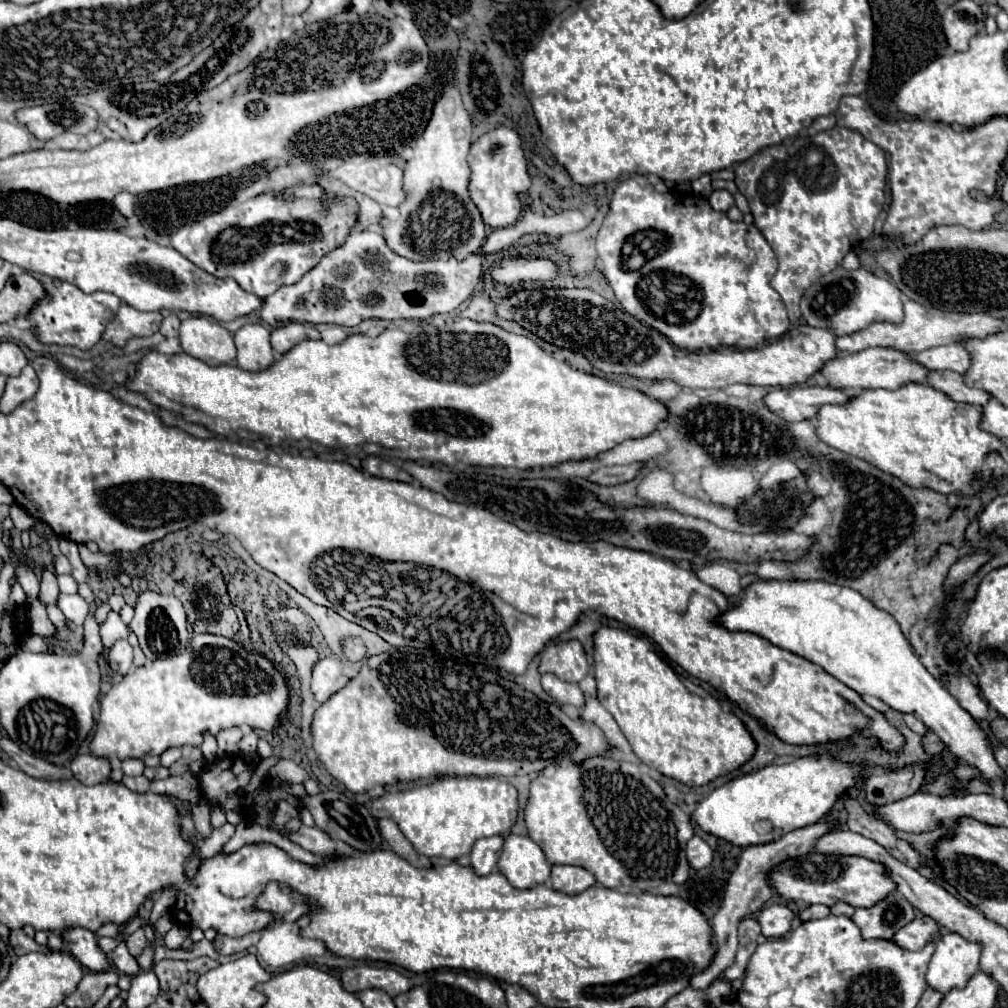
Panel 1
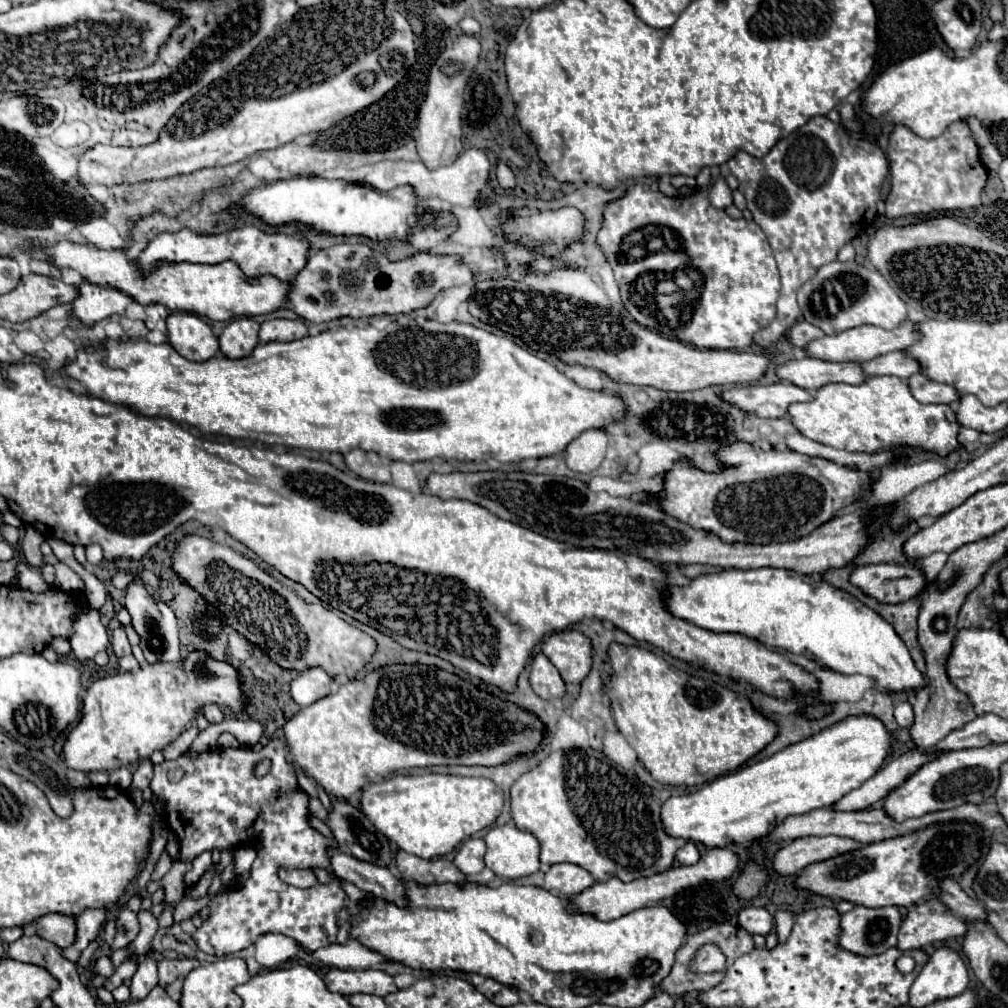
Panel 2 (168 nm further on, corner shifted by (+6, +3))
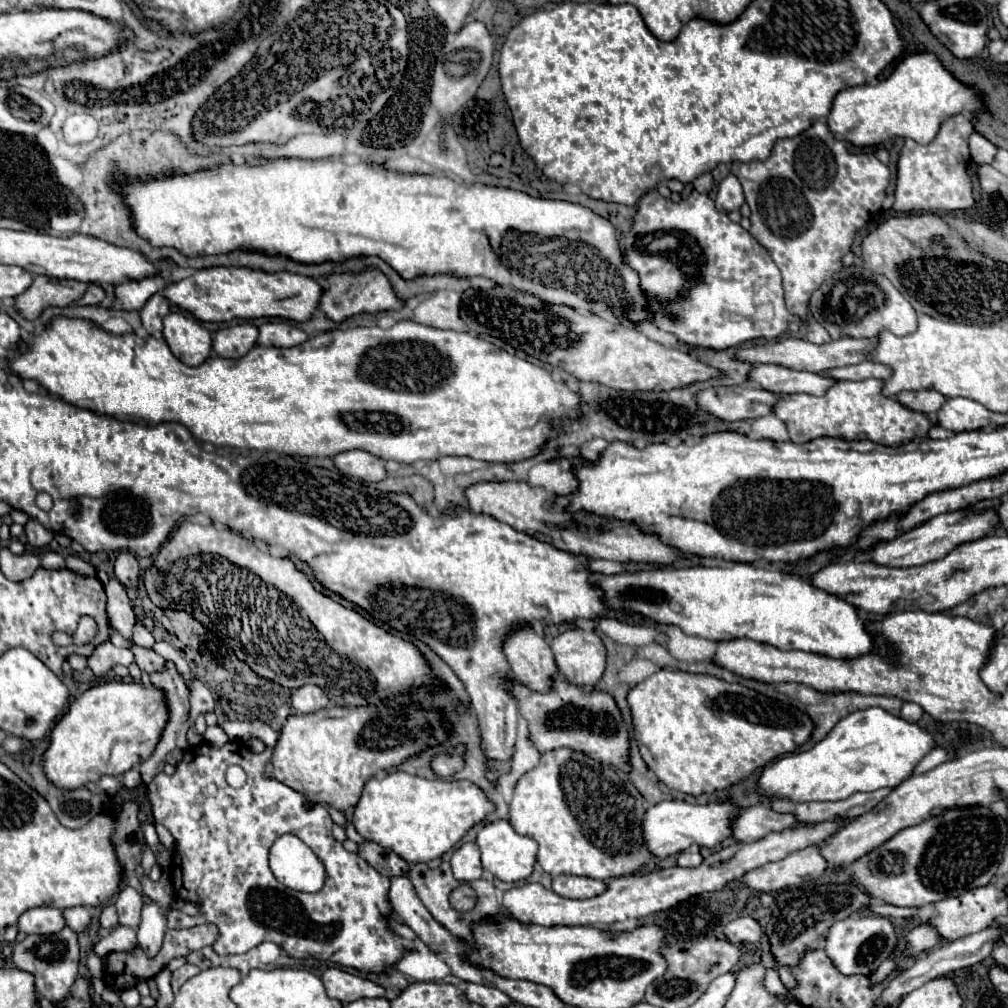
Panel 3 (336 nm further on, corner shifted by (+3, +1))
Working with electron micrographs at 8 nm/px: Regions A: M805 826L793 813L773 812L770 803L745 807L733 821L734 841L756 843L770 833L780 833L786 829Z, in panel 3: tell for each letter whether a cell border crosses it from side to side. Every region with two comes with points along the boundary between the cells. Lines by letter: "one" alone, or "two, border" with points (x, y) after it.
A: one

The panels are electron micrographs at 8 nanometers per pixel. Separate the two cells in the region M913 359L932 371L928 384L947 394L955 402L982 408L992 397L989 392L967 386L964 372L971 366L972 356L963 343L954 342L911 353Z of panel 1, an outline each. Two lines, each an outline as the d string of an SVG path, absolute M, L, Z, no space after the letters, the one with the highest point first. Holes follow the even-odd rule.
M954 342L911 353L913 359L931 371L951 370L963 374L971 366L972 356L963 343Z
M951 370L932 371L928 376L928 384L947 394L955 402L971 404L978 408L984 407L992 397L985 390L967 386L963 374Z

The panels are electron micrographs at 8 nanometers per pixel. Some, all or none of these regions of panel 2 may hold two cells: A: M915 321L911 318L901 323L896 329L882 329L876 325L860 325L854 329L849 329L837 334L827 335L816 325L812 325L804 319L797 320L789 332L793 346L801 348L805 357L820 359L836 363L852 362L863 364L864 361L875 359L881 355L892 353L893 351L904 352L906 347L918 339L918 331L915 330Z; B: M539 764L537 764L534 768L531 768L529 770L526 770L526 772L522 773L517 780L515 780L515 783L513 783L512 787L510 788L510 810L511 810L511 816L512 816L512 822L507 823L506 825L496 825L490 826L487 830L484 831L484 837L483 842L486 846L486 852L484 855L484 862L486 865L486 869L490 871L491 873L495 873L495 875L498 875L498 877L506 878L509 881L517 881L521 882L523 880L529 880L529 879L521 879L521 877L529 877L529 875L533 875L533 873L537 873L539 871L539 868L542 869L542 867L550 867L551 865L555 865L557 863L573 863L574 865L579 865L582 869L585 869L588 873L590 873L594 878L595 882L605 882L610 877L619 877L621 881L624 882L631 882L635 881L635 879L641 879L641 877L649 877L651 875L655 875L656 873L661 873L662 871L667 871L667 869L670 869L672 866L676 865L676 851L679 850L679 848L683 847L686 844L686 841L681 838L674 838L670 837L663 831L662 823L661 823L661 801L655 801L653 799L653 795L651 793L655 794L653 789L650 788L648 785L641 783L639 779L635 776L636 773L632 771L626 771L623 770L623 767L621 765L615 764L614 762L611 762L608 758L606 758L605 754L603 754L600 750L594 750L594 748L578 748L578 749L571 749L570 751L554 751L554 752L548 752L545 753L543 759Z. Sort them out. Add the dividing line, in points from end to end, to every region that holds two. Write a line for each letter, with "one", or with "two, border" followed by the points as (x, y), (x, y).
A: two, border (826, 334), (812, 339), (802, 350)
B: two, border (511, 822), (522, 830), (527, 830), (535, 837), (539, 846), (538, 859), (543, 866)

